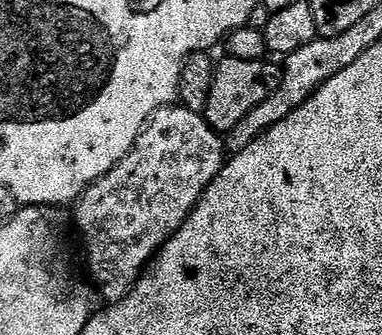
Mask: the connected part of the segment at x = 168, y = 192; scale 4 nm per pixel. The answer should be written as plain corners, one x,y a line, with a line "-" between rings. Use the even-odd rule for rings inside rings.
181,104
160,106
143,126
142,134
128,156
124,156
124,160
120,160
83,192
73,207
74,222
82,233
86,262
102,293
103,303
119,302
130,294
130,289
146,273
170,235
182,227
184,220
188,220
192,208
202,199
202,193
222,171
223,165
223,139
207,124
202,114
192,112

